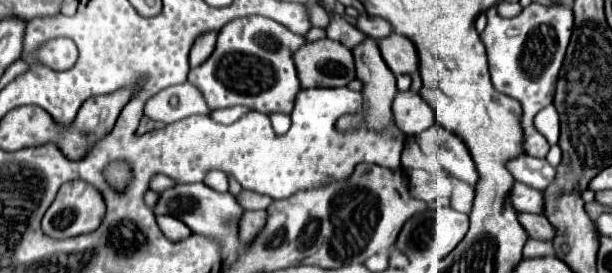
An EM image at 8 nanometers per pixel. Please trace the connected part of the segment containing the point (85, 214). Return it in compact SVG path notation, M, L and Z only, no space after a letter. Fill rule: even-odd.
M67 181L61 185L55 201L51 203L51 207L47 209L47 213L43 217L43 231L45 231L45 235L55 237L55 239L91 233L101 225L103 215L105 215L105 201L93 185L89 185L85 181Z

